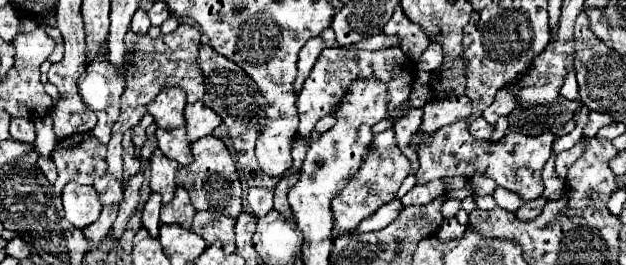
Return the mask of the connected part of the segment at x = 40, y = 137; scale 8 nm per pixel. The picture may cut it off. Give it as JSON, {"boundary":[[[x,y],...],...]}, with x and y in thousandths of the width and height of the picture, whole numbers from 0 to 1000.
{"boundary":[[[73,434],[70,449],[58,457],[58,540],[54,562],[67,585],[67,592],[80,592],[89,547],[89,509],[83,494],[83,442]]]}

